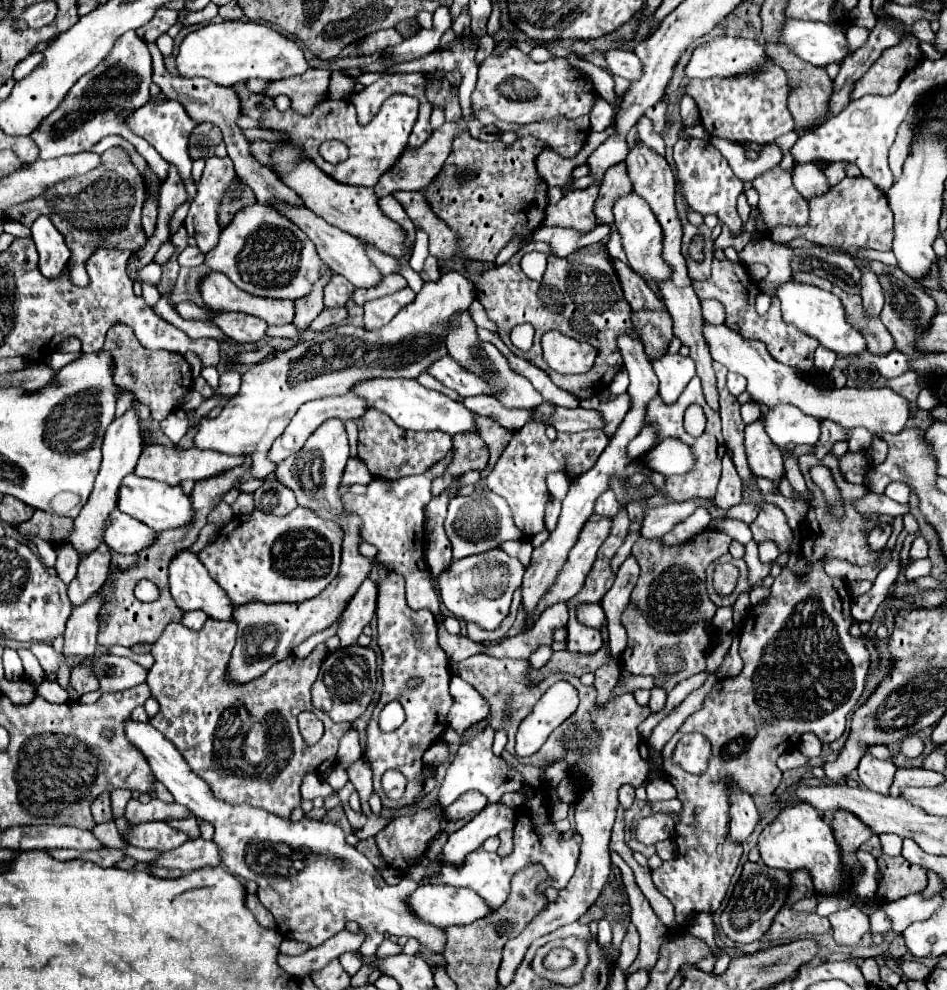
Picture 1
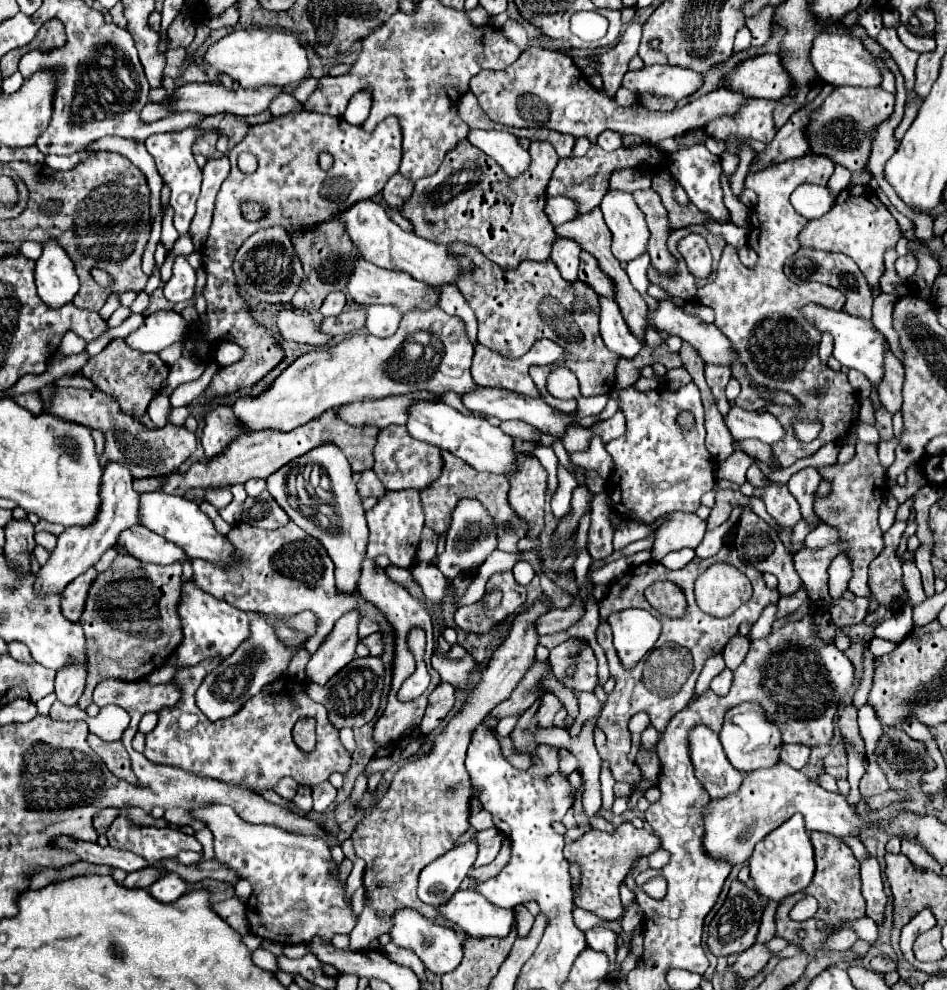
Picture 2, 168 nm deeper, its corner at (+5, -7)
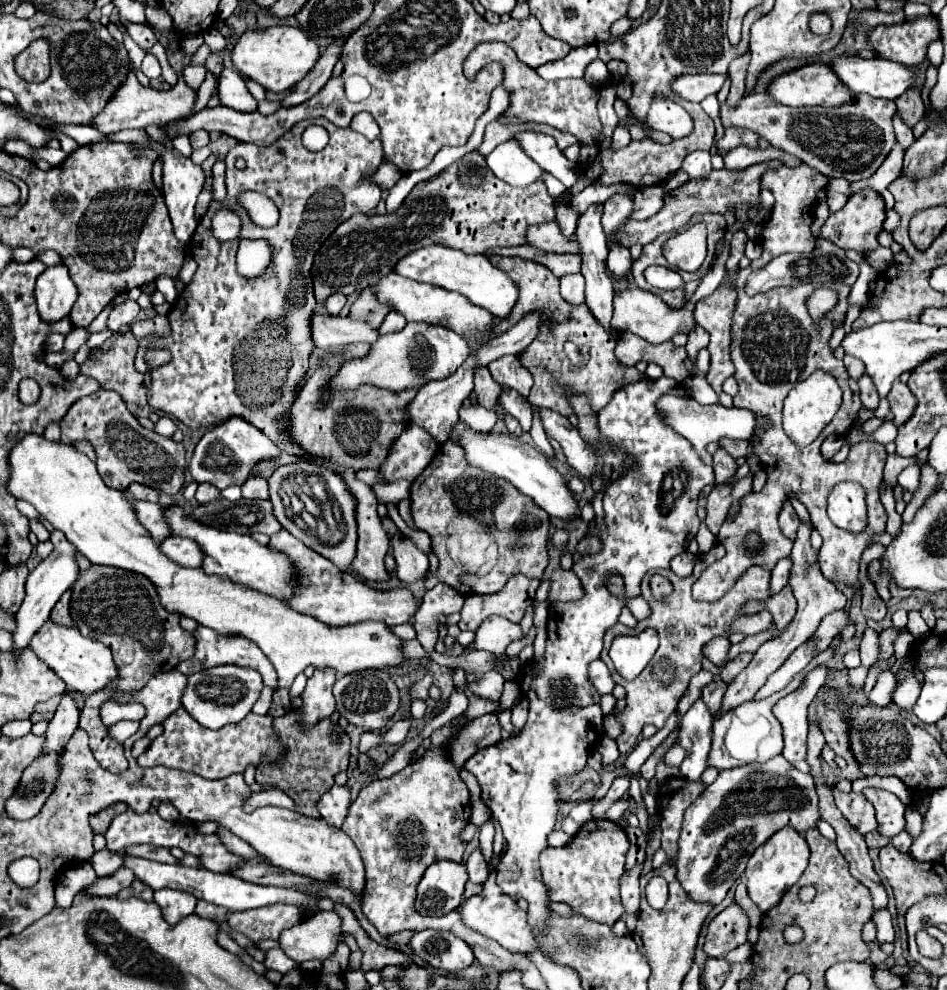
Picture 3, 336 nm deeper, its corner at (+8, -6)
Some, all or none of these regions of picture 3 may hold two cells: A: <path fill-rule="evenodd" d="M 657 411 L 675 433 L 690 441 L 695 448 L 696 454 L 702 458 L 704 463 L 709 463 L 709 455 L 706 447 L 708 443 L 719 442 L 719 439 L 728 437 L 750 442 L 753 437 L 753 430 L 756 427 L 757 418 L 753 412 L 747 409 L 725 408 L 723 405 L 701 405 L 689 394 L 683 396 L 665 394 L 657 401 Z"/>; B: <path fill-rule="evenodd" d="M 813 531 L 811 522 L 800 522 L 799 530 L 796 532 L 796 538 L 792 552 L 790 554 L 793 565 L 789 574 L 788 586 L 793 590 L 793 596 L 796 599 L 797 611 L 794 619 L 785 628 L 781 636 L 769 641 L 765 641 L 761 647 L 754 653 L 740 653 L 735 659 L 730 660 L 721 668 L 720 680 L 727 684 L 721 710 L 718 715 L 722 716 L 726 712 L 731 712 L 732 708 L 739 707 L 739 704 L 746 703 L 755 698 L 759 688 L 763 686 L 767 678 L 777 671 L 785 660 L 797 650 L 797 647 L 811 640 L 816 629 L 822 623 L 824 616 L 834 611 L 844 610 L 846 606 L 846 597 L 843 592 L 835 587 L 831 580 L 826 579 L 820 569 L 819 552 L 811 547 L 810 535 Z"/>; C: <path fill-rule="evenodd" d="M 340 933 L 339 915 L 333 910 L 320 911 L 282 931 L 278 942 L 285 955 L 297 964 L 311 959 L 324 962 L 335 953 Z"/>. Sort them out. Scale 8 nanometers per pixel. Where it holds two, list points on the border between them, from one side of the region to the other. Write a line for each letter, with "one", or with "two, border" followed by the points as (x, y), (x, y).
A: one
B: two, border (754, 653), (747, 664), (727, 685)
C: one

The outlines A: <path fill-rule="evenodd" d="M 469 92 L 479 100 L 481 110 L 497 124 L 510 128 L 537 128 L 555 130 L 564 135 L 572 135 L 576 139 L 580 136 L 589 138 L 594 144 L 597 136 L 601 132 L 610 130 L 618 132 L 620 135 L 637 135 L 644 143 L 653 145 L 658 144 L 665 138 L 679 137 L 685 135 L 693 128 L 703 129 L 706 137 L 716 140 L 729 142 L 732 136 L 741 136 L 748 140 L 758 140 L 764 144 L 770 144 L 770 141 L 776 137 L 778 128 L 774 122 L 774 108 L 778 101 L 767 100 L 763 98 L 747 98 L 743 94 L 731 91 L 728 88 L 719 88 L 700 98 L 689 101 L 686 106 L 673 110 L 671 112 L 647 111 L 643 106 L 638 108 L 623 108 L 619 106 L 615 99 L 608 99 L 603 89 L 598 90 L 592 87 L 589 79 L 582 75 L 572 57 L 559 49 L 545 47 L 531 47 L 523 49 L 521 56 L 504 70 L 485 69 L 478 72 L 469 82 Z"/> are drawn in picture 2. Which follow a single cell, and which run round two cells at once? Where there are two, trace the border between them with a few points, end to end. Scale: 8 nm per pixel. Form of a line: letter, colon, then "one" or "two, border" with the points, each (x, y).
A: two, border (747, 99), (732, 114), (720, 115), (707, 122), (703, 128)

